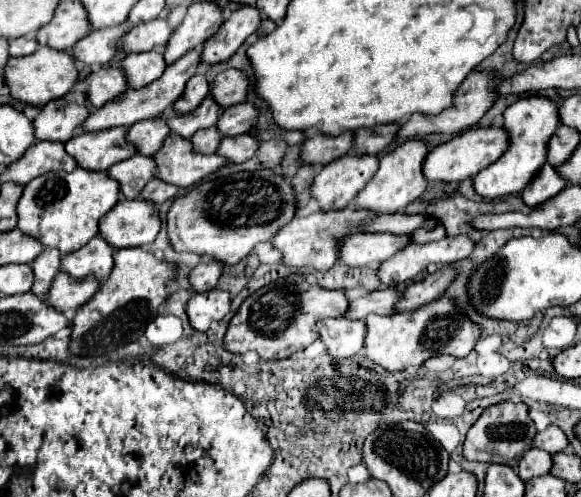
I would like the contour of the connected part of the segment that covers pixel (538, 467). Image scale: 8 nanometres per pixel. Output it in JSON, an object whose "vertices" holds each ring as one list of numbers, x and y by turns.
{"vertices":[[531,448,529,452,523,454,517,466,517,474,521,480,529,480,533,476,543,476,551,470,553,466,553,456,549,452,543,452,539,448]]}

